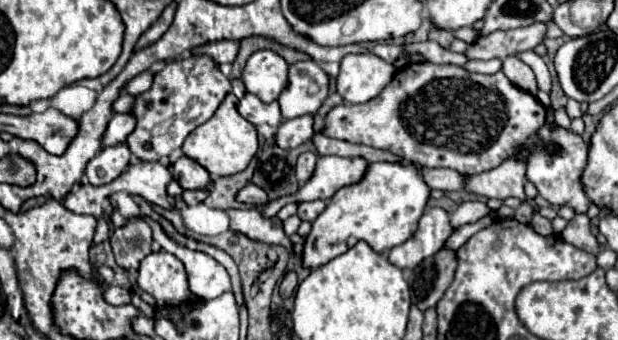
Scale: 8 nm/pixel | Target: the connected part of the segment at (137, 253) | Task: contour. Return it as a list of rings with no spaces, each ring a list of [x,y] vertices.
[[[143,216],[129,218],[125,226],[113,230],[109,242],[117,264],[125,270],[137,270],[139,262],[151,252],[151,228]]]

